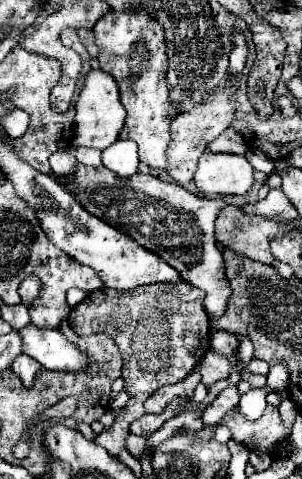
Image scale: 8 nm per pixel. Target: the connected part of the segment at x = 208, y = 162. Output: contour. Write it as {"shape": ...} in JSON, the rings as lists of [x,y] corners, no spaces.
{"shape":[[[205,152],[193,182],[207,196],[245,196],[253,186],[253,172],[245,156]]]}

